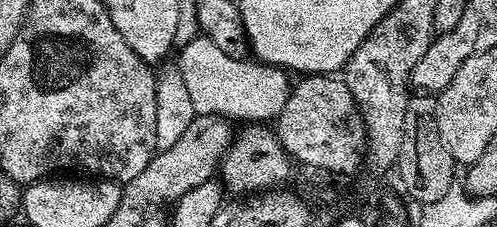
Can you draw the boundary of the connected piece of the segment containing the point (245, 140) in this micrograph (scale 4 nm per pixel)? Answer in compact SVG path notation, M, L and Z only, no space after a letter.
M251 122L234 133L231 137L231 145L227 147L223 161L217 169L218 179L224 189L231 192L235 198L247 198L252 194L263 194L268 190L278 189L291 176L293 161L281 146L281 142L275 137L274 131L266 123Z

